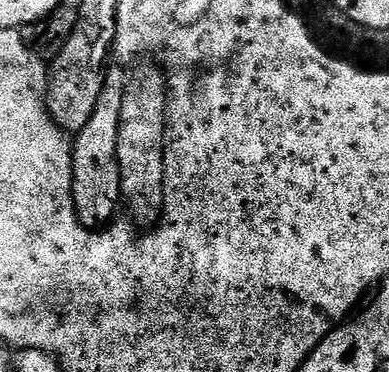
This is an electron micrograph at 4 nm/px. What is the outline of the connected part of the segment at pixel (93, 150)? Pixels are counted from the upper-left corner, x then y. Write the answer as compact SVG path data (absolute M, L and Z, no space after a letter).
M114 64L108 72L104 73L103 85L99 92L98 101L91 112L91 118L87 120L87 125L83 130L74 135L73 158L72 158L72 196L76 214L82 225L90 230L99 230L106 227L113 219L113 214L120 207L121 195L121 175L118 166L118 130L119 115L122 113L123 94L127 83L127 74L121 70L120 65Z

